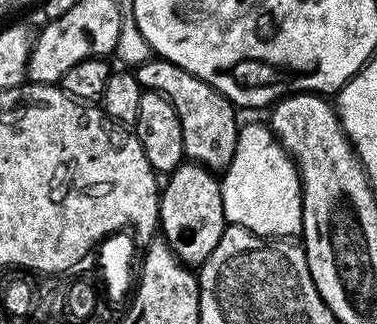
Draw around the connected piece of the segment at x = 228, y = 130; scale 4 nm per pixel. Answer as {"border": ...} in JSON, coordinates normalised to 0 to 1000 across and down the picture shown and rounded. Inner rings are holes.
{"border":[[[401,176],[361,210],[369,262],[393,281],[419,281],[467,336],[477,361],[477,398],[488,410],[488,481],[501,500],[586,534],[599,525],[626,472],[626,435],[637,389],[634,346],[552,250],[531,250],[499,213],[477,213],[456,188]]]}

